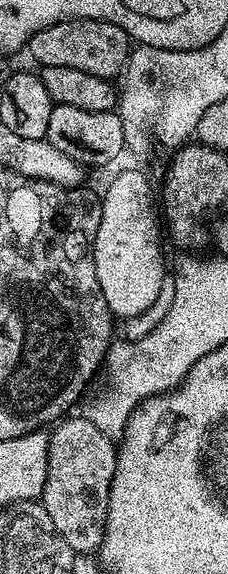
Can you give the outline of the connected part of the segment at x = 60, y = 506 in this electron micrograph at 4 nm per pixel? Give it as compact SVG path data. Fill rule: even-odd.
M88 417L70 418L63 418L53 428L55 431L49 432L48 473L44 481L40 502L43 509L48 513L52 525L60 533L60 537L64 537L64 541L68 541L68 545L74 552L90 551L90 553L94 553L102 544L103 524L106 521L106 513L110 509L110 486L114 480L114 470L118 464L118 452L115 440L113 443L105 435L105 430L102 427L92 425L92 421Z

